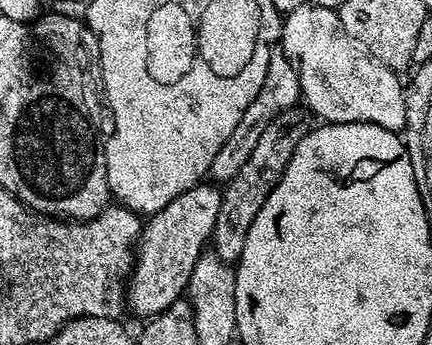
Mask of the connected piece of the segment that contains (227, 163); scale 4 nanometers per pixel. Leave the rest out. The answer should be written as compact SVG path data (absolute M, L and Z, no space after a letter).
M274 50L267 66L267 78L263 82L259 94L255 94L251 106L247 106L247 110L243 110L243 118L239 118L239 126L235 126L231 138L227 138L227 142L223 142L223 150L219 150L219 154L215 154L215 162L211 162L209 167L209 176L217 182L228 182L231 178L235 178L235 174L239 174L243 162L247 162L251 150L255 150L263 130L267 130L267 126L271 126L271 122L279 114L283 114L289 108L298 107L301 99L301 83L297 67L285 57L284 52Z

